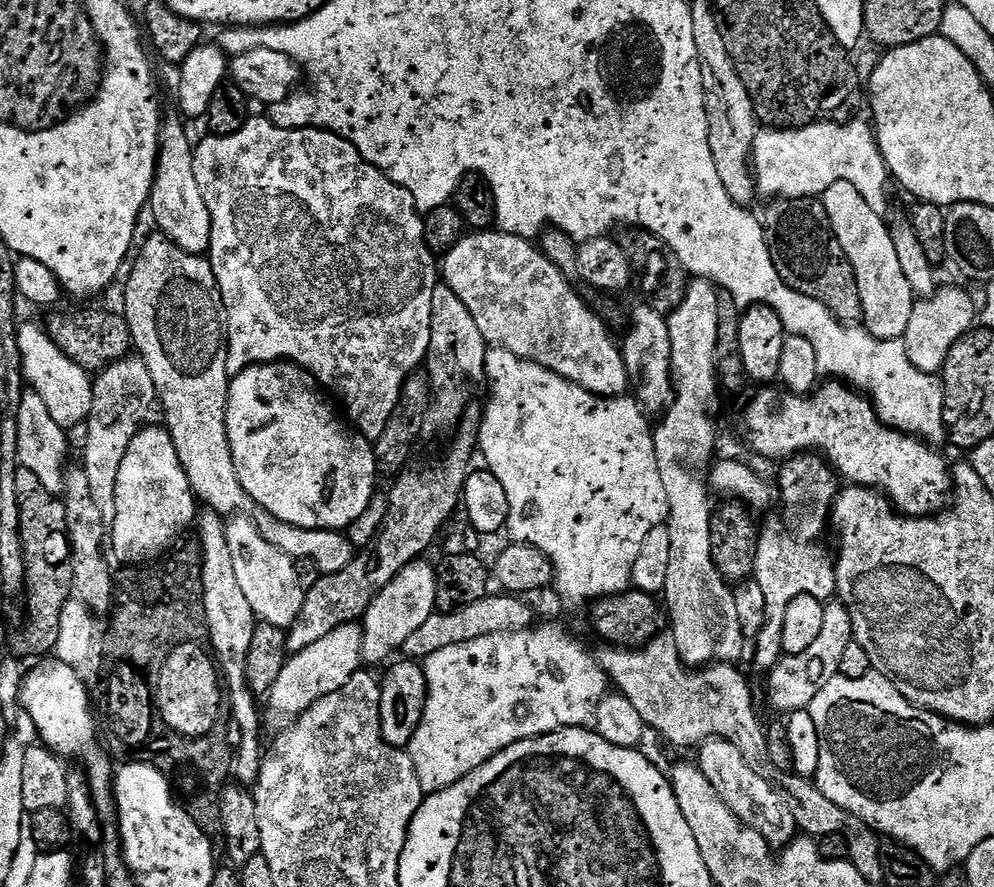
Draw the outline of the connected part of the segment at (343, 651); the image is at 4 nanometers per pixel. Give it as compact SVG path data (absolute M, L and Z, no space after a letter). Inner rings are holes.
M359 623L347 624L338 626L338 630L330 630L330 634L314 642L314 646L306 646L306 650L289 655L278 680L266 696L273 714L281 716L284 722L291 722L310 710L314 702L342 690L353 674L361 671L363 641L363 627Z

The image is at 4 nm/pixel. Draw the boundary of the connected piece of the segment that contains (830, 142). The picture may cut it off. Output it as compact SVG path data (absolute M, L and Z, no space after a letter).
M860 120L845 122L817 122L807 124L805 128L778 128L764 126L757 131L752 147L752 163L750 165L757 193L761 197L783 198L785 200L802 200L805 198L823 197L824 191L834 182L850 182L866 202L882 217L888 213L888 184L890 173L886 162L876 144L875 131L867 123Z

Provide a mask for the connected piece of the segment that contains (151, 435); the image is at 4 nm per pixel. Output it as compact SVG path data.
M167 427L141 428L118 469L116 517L110 521L111 559L120 566L143 566L155 561L173 547L171 544L191 524L193 527L198 516L196 504L198 497L186 478L186 470Z

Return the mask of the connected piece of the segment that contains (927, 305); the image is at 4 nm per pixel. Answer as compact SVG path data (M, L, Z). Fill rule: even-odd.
M956 286L939 287L926 299L917 301L911 310L909 325L902 337L910 362L923 373L939 373L949 356L954 343L975 327L978 318L978 304L964 290Z

